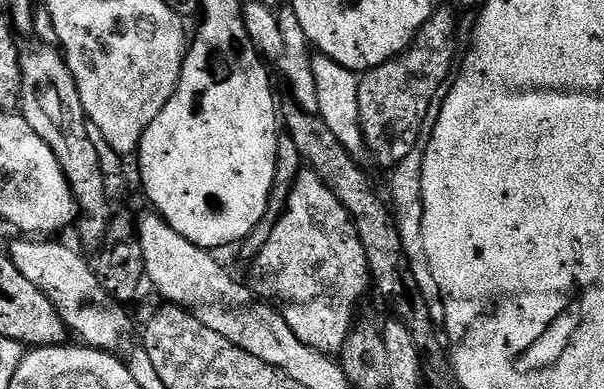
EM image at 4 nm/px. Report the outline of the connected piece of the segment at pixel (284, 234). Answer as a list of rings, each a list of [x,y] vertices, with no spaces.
[[[303,170],[296,178],[296,186],[291,191],[286,209],[272,232],[272,238],[268,239],[248,269],[250,291],[267,304],[276,305],[284,322],[292,326],[292,334],[296,334],[296,338],[300,338],[308,346],[330,354],[341,353],[350,329],[356,323],[354,311],[358,308],[358,300],[364,299],[366,291],[369,293],[372,288],[364,242],[360,242],[354,219],[318,173],[309,170]]]

